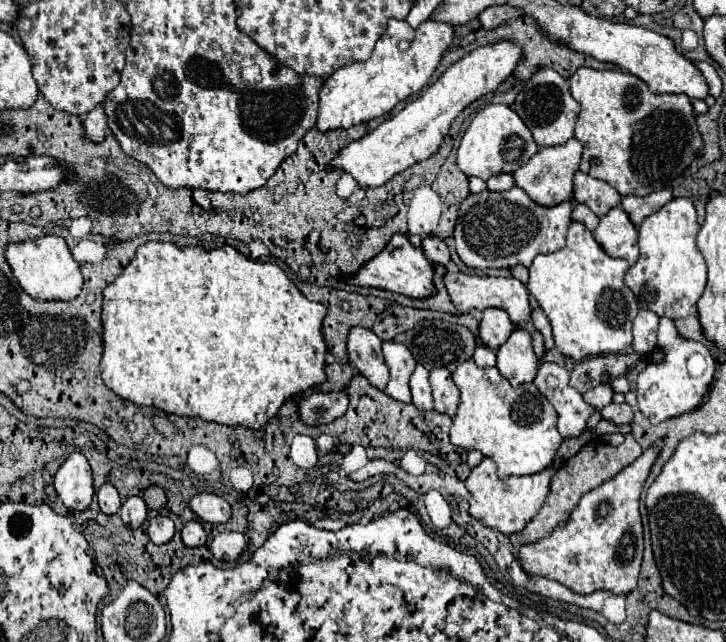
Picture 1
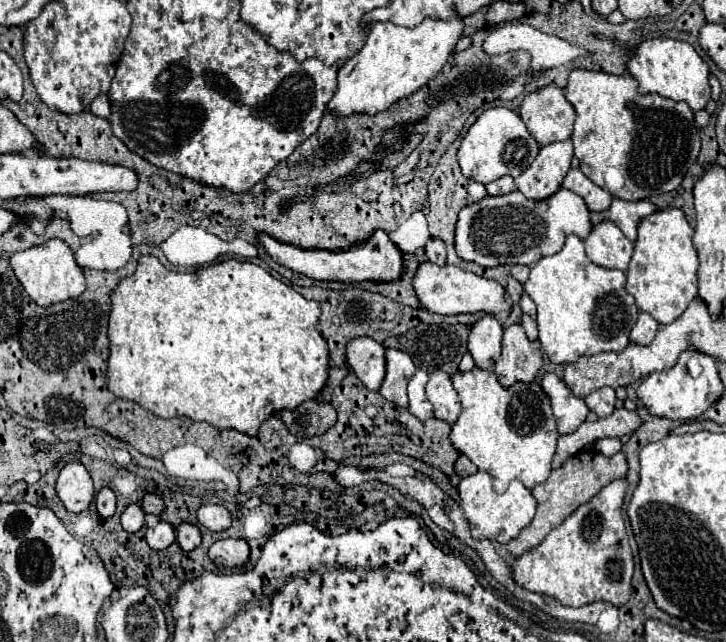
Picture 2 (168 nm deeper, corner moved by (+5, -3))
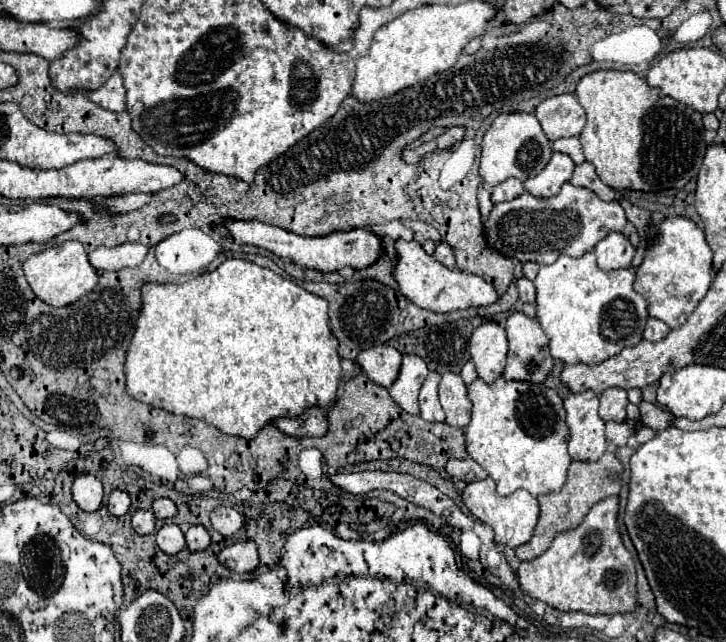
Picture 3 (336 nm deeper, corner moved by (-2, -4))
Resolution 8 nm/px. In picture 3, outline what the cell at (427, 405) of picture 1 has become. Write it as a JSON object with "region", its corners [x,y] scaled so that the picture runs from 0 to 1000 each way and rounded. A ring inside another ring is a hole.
{"region":[[[592,579],[579,604],[579,648],[590,657],[612,657],[612,642],[603,626],[603,595],[606,583]]]}

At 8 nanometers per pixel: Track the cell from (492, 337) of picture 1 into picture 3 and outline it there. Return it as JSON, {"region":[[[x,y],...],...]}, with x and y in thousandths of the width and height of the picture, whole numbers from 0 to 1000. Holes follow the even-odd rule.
{"region":[[[672,498],[653,514],[647,526],[647,555],[656,567],[658,586],[667,595],[680,595],[694,579],[697,548],[697,517],[686,502]]]}

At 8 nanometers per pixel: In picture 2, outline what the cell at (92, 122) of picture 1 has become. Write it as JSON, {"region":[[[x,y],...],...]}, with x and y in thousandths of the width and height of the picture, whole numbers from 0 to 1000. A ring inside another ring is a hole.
{"region":[[[136,148],[125,157],[123,164],[123,173],[128,173],[128,179],[139,179],[139,182],[150,182],[153,179],[153,160],[150,160],[150,151],[147,148]]]}

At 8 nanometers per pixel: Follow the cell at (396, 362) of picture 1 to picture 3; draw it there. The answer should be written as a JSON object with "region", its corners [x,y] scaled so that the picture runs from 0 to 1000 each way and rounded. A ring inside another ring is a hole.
{"region":[[[556,555],[551,583],[537,601],[537,617],[562,645],[576,645],[576,607],[590,583],[590,573],[579,555]]]}

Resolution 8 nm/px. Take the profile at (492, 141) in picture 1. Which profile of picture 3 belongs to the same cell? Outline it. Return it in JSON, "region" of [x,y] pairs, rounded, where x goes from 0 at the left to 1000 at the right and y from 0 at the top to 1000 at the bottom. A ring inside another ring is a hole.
{"region":[[[725,174],[689,178],[678,190],[678,196],[667,206],[667,215],[664,215],[661,277],[678,290],[694,283],[702,274],[722,283],[730,274],[741,271],[755,255],[758,243],[760,243],[758,218],[752,215],[744,190],[733,178],[725,178]]]}

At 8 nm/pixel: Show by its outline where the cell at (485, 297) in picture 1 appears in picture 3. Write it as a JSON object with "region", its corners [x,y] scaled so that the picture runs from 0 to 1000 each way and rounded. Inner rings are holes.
{"region":[[[548,374],[545,389],[548,389],[548,414],[543,421],[543,433],[551,445],[551,455],[584,483],[614,489],[614,486],[625,486],[625,483],[636,483],[636,480],[675,477],[689,464],[683,449],[678,449],[678,442],[672,442],[667,433],[661,433],[656,427],[634,424],[628,417],[623,417],[623,421],[614,417],[612,411],[606,411],[603,405],[590,399],[581,389],[581,383],[570,374],[567,377]]]}

